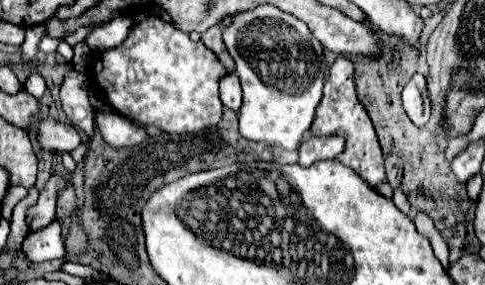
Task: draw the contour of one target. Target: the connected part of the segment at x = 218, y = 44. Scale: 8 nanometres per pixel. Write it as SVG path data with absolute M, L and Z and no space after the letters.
M226 16L220 24L216 24L216 26L212 26L210 30L206 30L204 34L202 34L202 42L214 52L214 54L218 54L218 58L222 60L222 64L226 64L226 68L228 68L228 72L234 72L234 62L230 60L230 54L228 54L228 50L226 50L226 46L224 46L224 42L222 42L222 36L220 36L220 32L222 32L222 28L226 26L226 22L228 22L228 18L230 16Z

